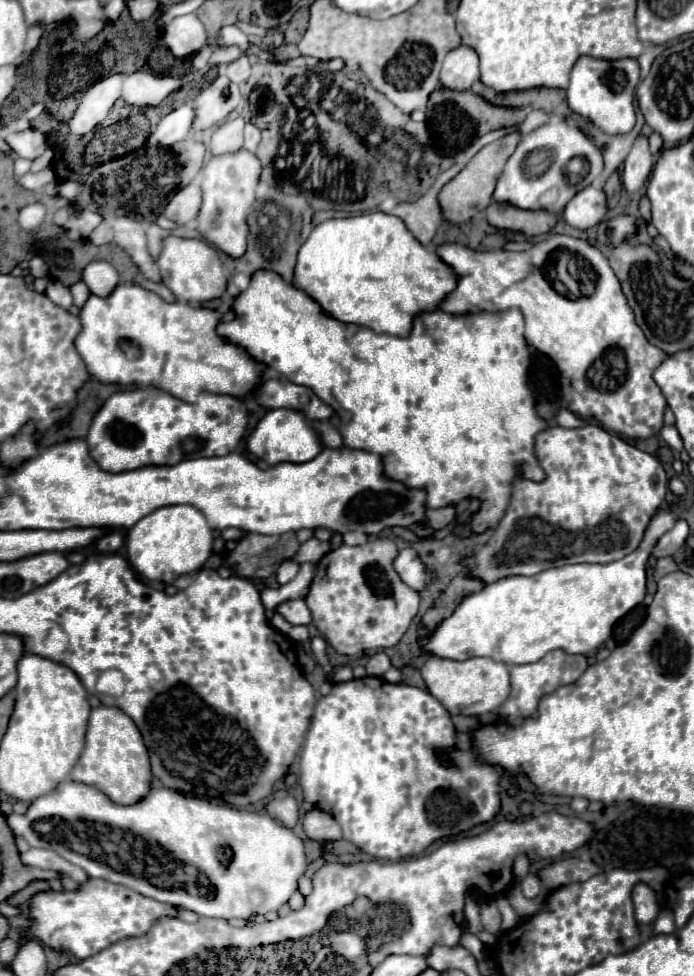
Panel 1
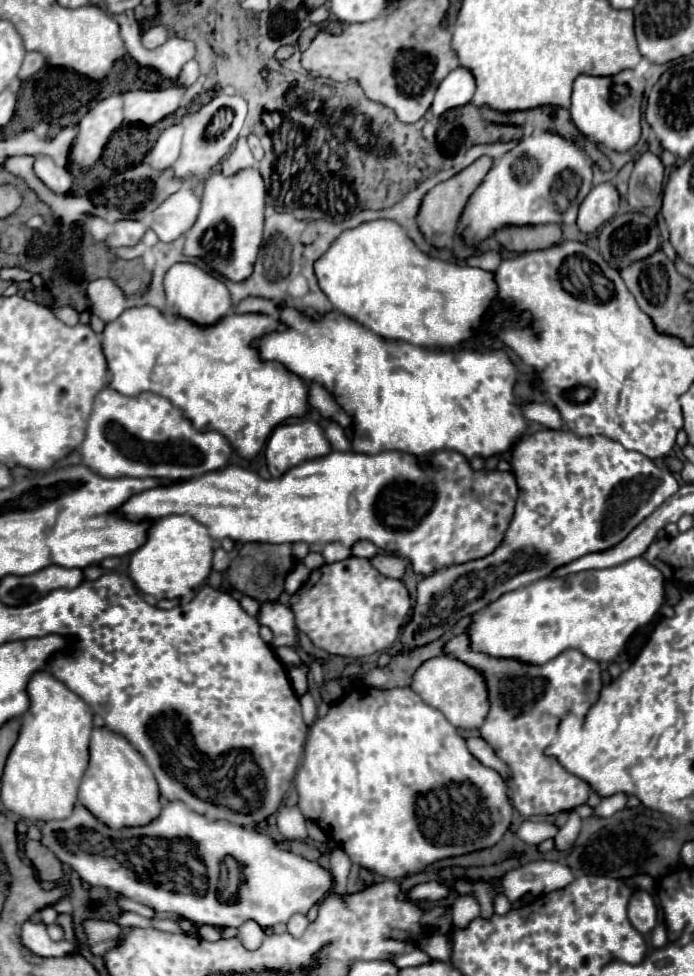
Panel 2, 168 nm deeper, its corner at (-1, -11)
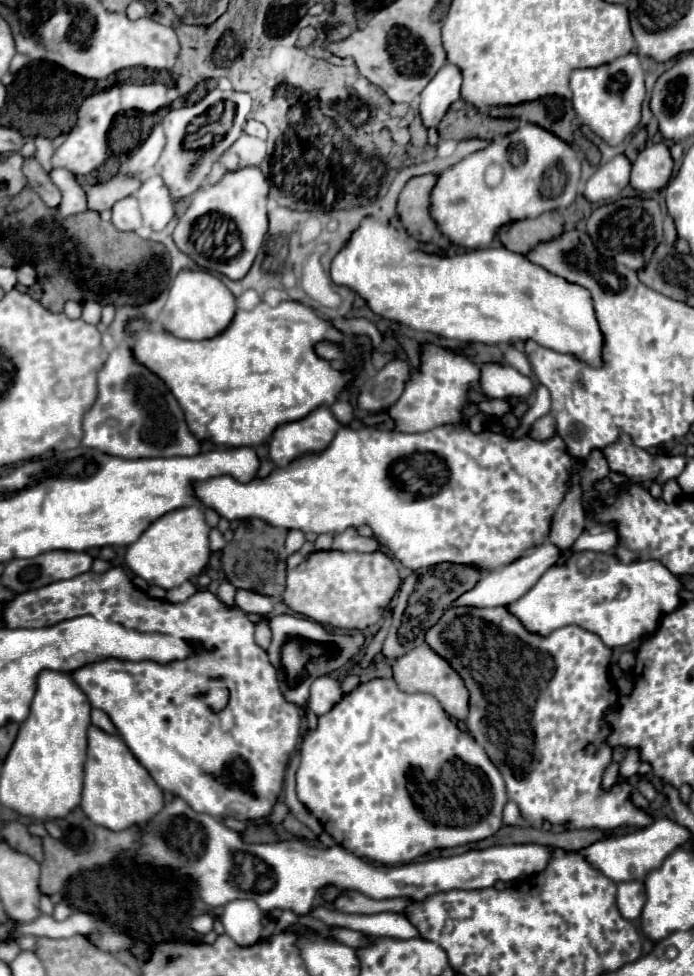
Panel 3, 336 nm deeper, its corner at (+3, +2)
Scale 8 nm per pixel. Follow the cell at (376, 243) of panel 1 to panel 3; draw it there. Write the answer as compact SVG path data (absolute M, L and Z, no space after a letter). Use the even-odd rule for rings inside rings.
M364 219L332 259L330 277L336 285L344 285L358 293L368 303L372 313L416 331L428 331L462 343L486 345L532 339L558 353L572 353L588 365L600 365L602 335L598 333L590 293L546 273L538 265L530 265L530 261L526 261L520 253L512 253L506 247L474 249L454 257L440 257L420 249L410 249L408 241L392 225L376 219Z

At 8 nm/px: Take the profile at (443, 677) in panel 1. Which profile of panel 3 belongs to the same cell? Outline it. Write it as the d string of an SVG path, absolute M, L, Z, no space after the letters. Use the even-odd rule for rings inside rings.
M426 643L414 647L410 653L396 659L392 669L394 669L394 679L402 691L406 691L406 693L430 693L440 701L440 705L444 707L444 711L450 717L456 717L458 721L466 719L470 693L468 693L462 677L450 667L450 663L444 657L434 653Z

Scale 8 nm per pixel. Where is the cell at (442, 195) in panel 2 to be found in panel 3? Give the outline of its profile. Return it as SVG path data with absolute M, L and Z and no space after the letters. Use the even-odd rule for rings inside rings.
M420 175L412 177L400 193L398 199L398 215L408 235L420 243L428 243L438 225L430 211L430 197L438 183L440 175Z

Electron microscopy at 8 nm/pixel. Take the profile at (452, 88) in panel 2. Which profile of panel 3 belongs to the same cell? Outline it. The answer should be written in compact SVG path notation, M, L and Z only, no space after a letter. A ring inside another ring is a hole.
M446 63L434 75L434 79L420 93L420 117L426 127L436 127L446 109L460 99L460 85L462 71L452 63Z

